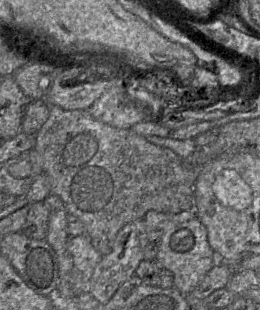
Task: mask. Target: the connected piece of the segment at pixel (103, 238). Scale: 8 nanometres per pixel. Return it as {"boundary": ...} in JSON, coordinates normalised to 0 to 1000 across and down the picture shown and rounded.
{"boundary":[[[192,339],[192,371],[154,419],[135,432],[131,481],[162,506],[162,558],[177,565],[196,600],[196,623],[223,632],[246,655],[265,694],[300,703],[327,729],[327,755],[350,774],[358,797],[404,826],[423,816],[450,752],[492,719],[550,706],[565,684],[600,681],[646,694],[685,690],[719,677],[746,677],[746,600],[762,555],[731,555],[704,535],[700,510],[650,477],[615,474],[562,452],[496,416],[431,410],[362,381],[335,355],[250,355],[219,339]]]}

